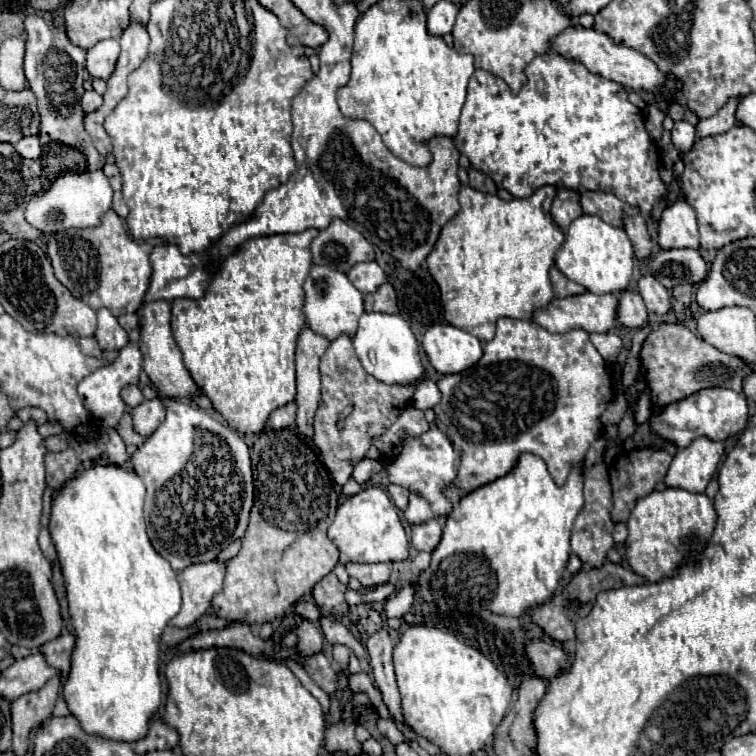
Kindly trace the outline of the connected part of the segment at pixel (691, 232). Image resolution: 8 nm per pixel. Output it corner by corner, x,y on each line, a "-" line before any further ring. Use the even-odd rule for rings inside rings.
680,194
674,204
670,204
658,222
658,244
660,248
698,248
698,228
696,228
696,212

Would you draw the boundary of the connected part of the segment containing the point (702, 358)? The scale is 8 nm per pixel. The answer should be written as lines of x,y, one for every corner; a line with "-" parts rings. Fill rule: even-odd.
662,324
658,330
650,332
642,342
638,364
650,388
654,412
660,412
664,406
672,402
684,400
702,388
720,386
720,388
742,392
742,380
746,374
752,372
746,366
746,362
742,362
736,356
728,356
716,350
714,346
706,344
702,338
690,332
684,324

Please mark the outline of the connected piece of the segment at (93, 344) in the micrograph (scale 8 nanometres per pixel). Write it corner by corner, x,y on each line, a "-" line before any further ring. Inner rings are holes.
82,336
82,338
78,338
78,342
80,342
80,348
82,348
84,354
94,356
94,358
102,356
102,350
98,348
98,342
96,342
94,336

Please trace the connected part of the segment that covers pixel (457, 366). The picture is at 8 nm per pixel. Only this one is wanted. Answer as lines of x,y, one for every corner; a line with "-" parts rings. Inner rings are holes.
452,324
430,326
422,338
422,348
432,368
444,376
464,372
482,358
480,340

